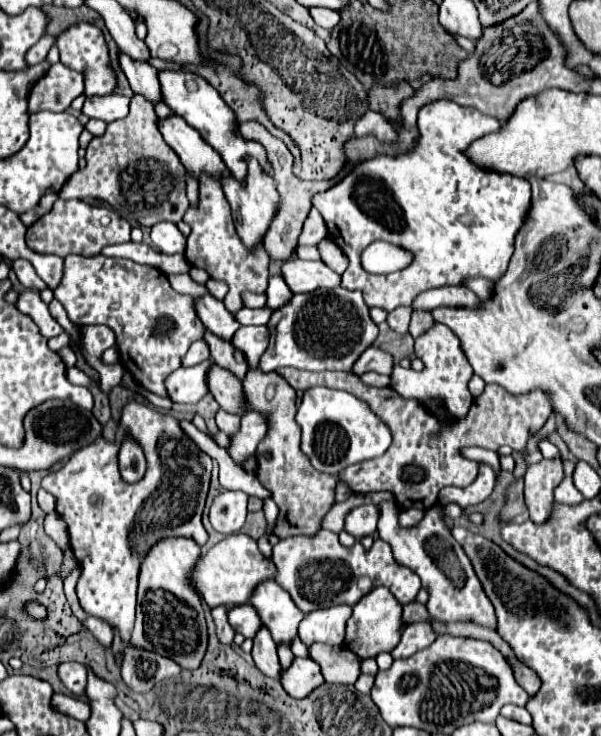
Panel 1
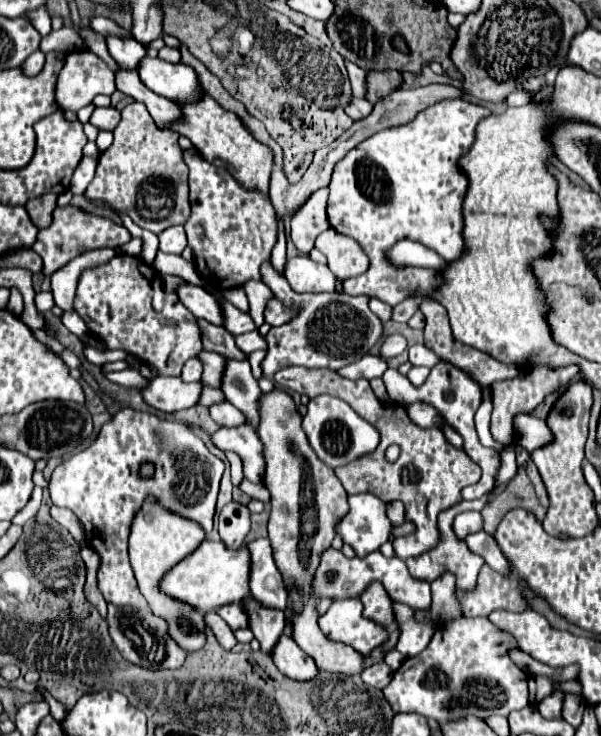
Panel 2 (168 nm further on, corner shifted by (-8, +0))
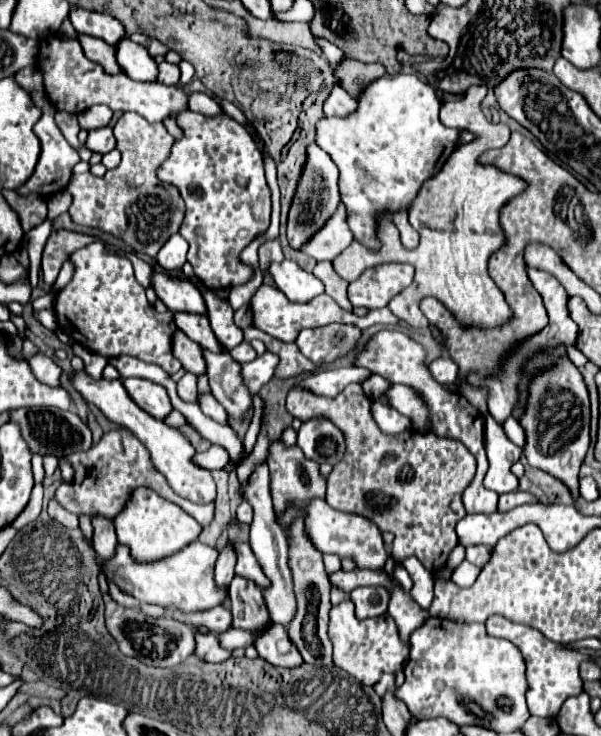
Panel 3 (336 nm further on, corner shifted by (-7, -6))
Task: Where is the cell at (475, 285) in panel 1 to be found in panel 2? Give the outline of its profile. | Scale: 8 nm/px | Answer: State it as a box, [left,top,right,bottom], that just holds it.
[385,239,447,271]

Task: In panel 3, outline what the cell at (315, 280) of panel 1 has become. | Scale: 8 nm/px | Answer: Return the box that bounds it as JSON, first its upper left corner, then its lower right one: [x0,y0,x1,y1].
[268,259,324,303]

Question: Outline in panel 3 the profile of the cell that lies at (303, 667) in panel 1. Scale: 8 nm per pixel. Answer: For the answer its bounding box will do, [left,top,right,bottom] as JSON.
[254,623,304,669]

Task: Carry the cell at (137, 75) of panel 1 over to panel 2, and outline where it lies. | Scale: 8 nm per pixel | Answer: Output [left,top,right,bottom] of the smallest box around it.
[107,37,147,71]

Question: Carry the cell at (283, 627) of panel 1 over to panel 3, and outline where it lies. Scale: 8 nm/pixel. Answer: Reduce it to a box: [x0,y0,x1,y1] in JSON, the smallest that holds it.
[230,541,270,589]

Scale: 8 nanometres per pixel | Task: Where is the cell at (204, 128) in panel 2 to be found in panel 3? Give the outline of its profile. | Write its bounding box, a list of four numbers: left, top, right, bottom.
[36,35,188,123]

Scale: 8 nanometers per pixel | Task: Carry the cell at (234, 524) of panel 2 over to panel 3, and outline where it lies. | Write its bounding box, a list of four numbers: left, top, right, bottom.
[214,545,234,587]

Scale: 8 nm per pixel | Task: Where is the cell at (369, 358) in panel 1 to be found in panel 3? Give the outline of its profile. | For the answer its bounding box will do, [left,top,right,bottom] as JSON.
[298,367,370,397]

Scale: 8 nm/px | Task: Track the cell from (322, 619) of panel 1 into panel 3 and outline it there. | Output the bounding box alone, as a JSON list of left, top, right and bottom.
[328,599,410,685]

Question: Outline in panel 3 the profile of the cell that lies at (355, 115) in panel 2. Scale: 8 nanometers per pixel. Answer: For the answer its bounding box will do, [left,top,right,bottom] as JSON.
[324,85,356,115]

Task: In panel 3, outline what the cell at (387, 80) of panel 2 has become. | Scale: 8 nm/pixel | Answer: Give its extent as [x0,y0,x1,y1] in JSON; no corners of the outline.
[334,57,386,97]

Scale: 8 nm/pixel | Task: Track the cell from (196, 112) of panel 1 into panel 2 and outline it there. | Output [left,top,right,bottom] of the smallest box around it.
[139,57,205,105]

